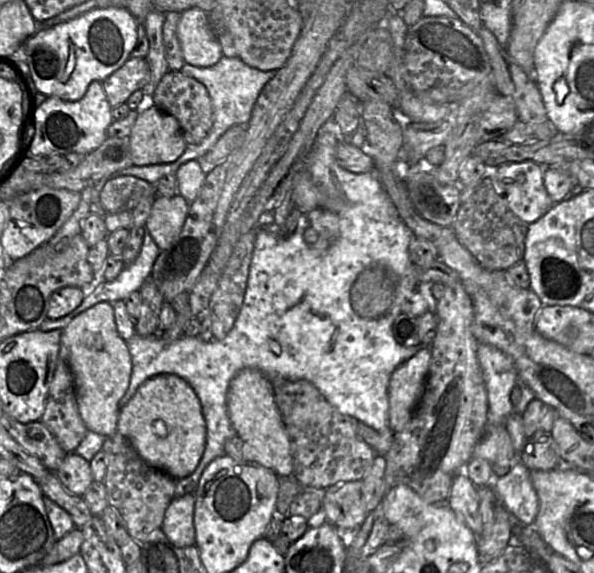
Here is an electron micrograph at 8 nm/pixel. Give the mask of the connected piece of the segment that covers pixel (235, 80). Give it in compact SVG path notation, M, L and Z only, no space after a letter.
M223 56L215 65L211 67L196 67L184 63L181 71L183 74L201 82L207 89L213 107L213 125L210 132L200 143L187 145L184 153L174 162L166 164L153 164L144 166L131 166L119 170L108 177L101 179L95 186L92 195L92 202L100 200L104 186L110 181L122 176L133 176L143 179L152 185L167 174L176 174L180 166L191 160L198 160L204 156L218 141L218 139L231 127L235 125L247 125L251 118L254 104L266 83L272 79L276 71L261 71L246 65L237 57Z

